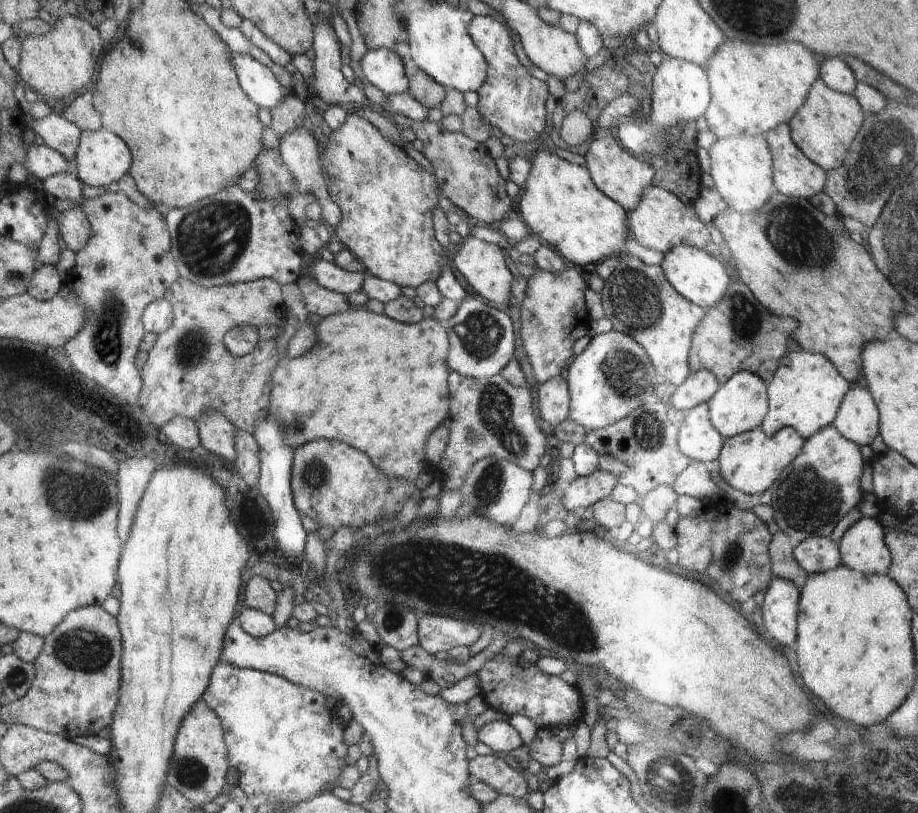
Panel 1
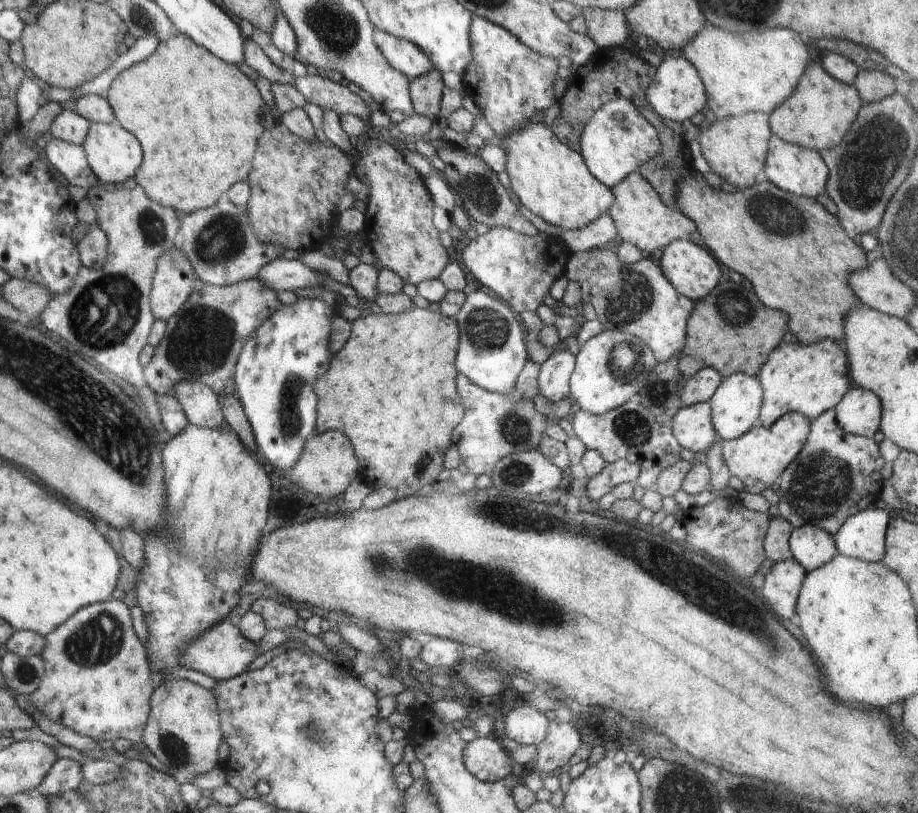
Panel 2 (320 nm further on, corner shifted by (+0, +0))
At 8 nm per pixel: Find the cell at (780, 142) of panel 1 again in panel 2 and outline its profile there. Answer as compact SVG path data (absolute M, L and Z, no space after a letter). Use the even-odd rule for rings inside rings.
M778 136L770 138L766 155L764 172L772 184L786 192L794 192L800 196L816 198L827 192L826 185L829 177L829 168L826 166L822 155L817 150L810 150L803 146L794 146L788 142L782 142Z

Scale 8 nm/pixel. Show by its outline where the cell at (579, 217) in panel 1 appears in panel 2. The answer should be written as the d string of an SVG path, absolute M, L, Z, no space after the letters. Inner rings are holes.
M526 123L498 140L506 151L505 171L510 178L511 191L518 203L524 204L535 215L540 216L549 225L561 230L582 230L592 224L596 218L606 214L612 208L615 196L611 188L604 186L589 170L579 151L563 144L554 135L552 129L543 123Z

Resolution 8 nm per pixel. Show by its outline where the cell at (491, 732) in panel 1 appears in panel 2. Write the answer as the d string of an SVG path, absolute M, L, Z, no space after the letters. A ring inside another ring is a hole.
M526 704L507 709L504 715L504 737L520 745L540 745L546 737L548 722L545 714Z

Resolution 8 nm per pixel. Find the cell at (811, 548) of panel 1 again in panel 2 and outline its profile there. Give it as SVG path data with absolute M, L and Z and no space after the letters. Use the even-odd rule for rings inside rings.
M814 526L793 529L789 546L793 559L806 572L824 566L838 553L834 538Z

